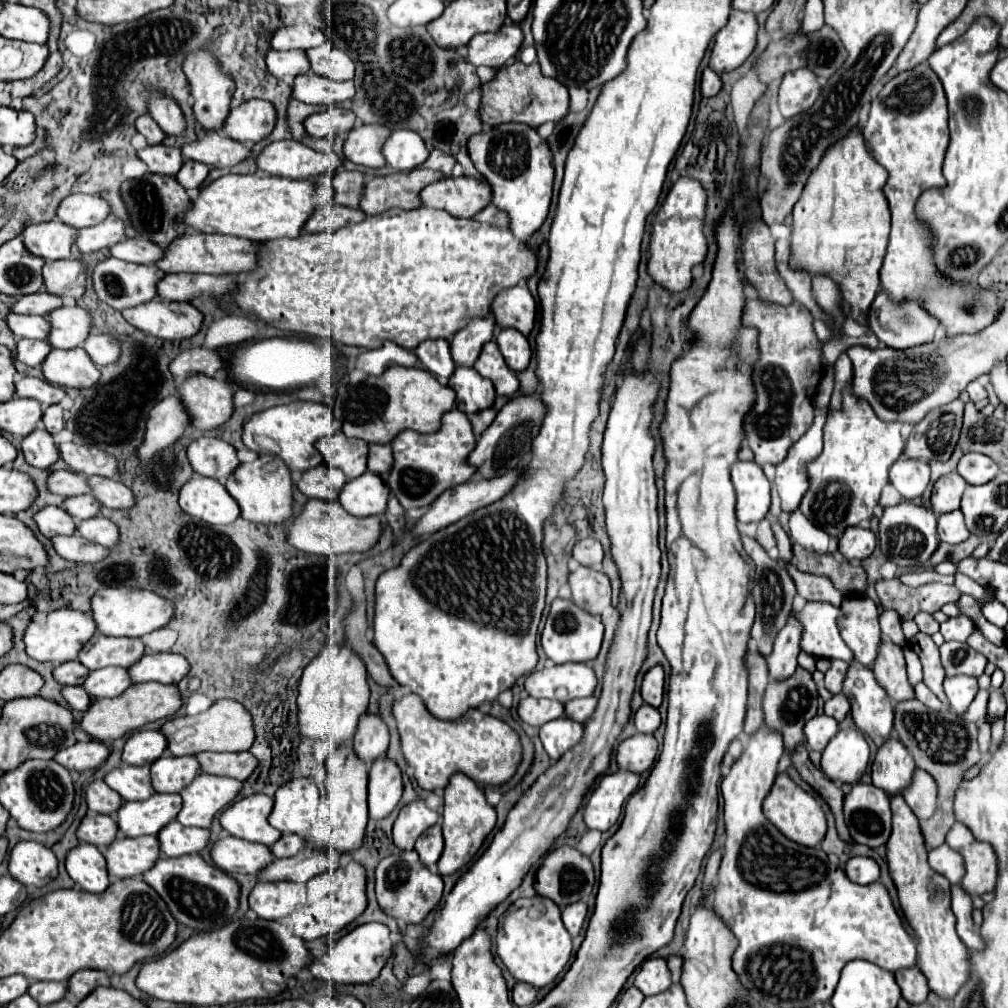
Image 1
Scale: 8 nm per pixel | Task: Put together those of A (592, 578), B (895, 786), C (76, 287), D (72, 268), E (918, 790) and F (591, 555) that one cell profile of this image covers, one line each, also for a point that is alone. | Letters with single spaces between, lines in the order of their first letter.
A
B
C D
E
F

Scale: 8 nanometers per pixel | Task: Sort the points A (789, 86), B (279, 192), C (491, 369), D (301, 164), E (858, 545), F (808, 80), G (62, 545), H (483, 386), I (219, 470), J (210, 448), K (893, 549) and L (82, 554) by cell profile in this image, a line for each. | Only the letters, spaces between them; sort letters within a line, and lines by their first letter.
A F
B
C
D
E
G L
H
I J
K

